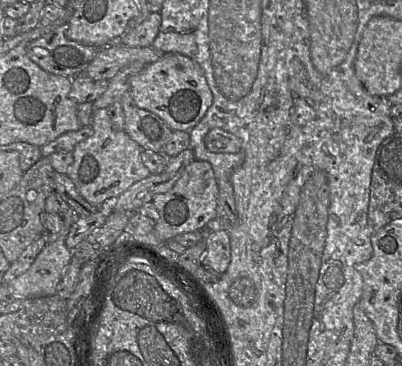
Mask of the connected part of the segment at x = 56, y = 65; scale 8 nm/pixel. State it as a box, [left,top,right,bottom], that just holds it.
[27,21,98,79]

